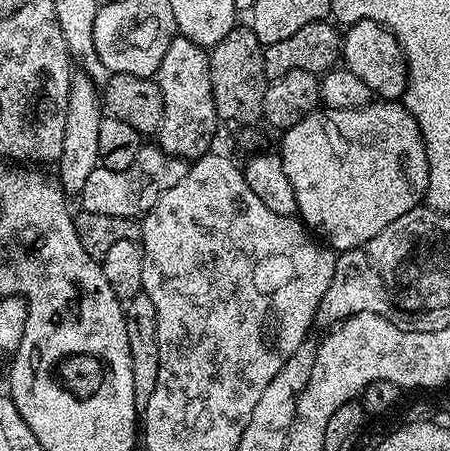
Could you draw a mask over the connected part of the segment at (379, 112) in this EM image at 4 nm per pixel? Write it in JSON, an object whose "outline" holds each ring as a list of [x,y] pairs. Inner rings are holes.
{"outline":[[[380,100],[379,102],[362,106],[358,110],[330,110],[329,108],[321,107],[319,110],[311,112],[306,118],[302,118],[302,122],[290,126],[281,136],[284,137],[280,140],[278,154],[282,158],[282,170],[286,170],[286,178],[294,190],[296,212],[299,219],[317,237],[322,238],[327,247],[337,253],[348,252],[352,248],[357,248],[366,242],[370,242],[370,238],[374,238],[374,234],[386,230],[386,226],[390,226],[390,222],[394,222],[394,218],[402,218],[402,214],[421,207],[422,201],[428,195],[428,154],[426,146],[424,145],[418,122],[404,107],[403,103],[394,100]]]}

